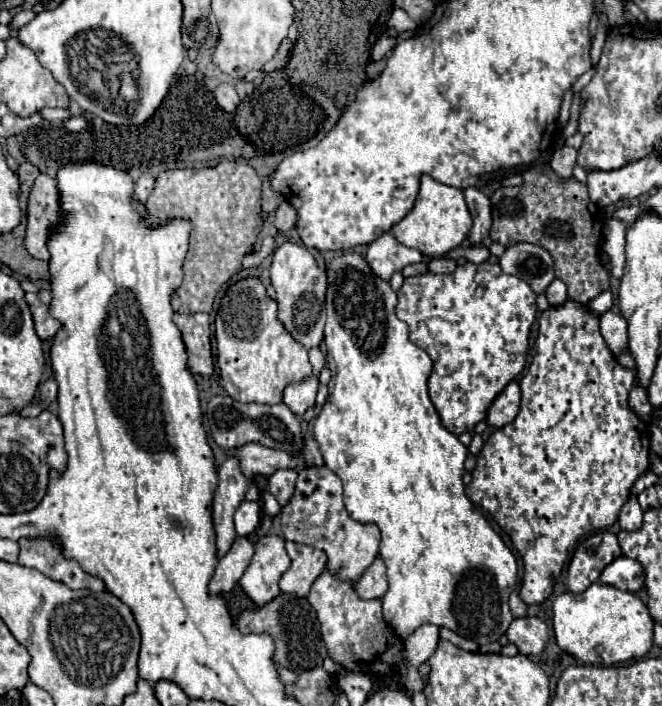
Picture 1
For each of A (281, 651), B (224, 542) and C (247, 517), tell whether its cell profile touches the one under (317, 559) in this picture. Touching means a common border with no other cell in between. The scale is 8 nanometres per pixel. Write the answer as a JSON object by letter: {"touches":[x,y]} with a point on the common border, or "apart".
{"A":{"touches":[292,594]},"B":"apart","C":"apart"}

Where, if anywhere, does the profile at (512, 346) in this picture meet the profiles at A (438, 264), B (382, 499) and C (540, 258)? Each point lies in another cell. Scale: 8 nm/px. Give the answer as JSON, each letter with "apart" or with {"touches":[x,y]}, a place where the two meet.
{"A":{"touches":[443,273]},"B":{"touches":[431,369]},"C":{"touches":[518,277]}}

